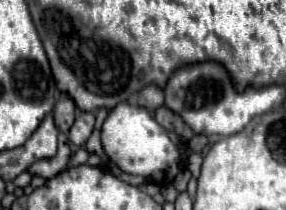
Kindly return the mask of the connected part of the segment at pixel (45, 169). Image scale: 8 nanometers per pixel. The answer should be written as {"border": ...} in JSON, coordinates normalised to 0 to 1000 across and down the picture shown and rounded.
{"border":[[[206,633],[206,710],[199,710],[199,738],[178,748],[178,757],[143,757],[143,767],[115,776],[94,814],[101,814],[101,833],[136,833],[136,843],[178,852],[178,843],[192,843],[234,786],[241,738],[248,738],[241,662],[234,662],[234,643]]]}

